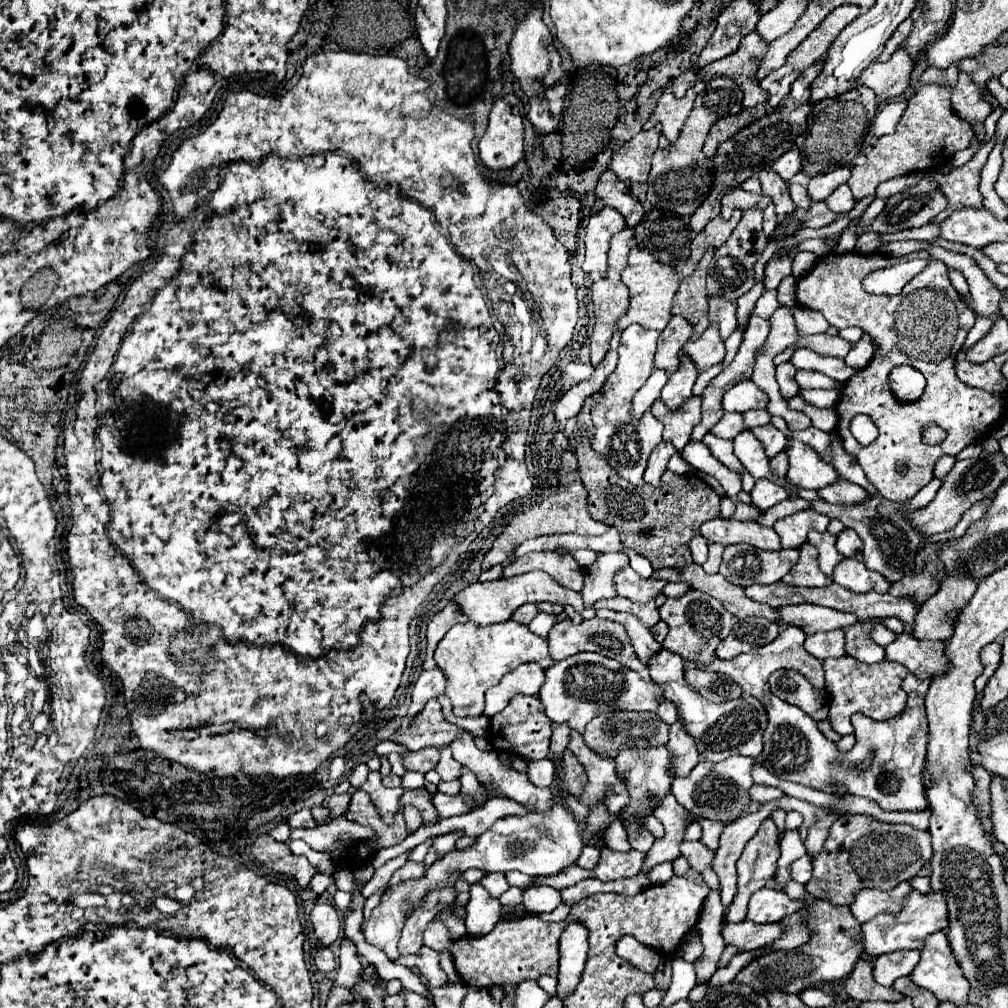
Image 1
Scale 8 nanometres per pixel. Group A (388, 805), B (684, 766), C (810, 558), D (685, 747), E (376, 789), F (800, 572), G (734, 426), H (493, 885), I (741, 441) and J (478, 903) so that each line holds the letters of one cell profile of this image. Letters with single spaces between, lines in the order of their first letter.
A E
B D
C F
G
H
I
J

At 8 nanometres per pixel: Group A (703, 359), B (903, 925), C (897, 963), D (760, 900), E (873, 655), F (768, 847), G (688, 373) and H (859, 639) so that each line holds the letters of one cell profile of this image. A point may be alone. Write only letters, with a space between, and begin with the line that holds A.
A
B
C
D
E H
F
G

